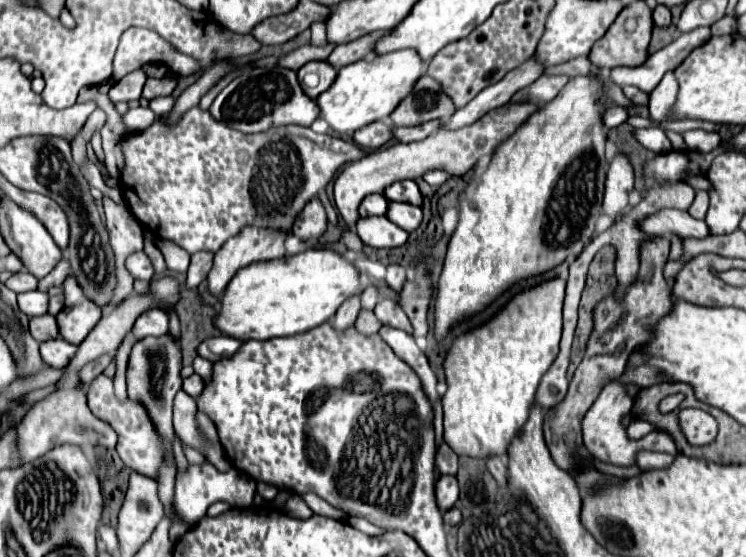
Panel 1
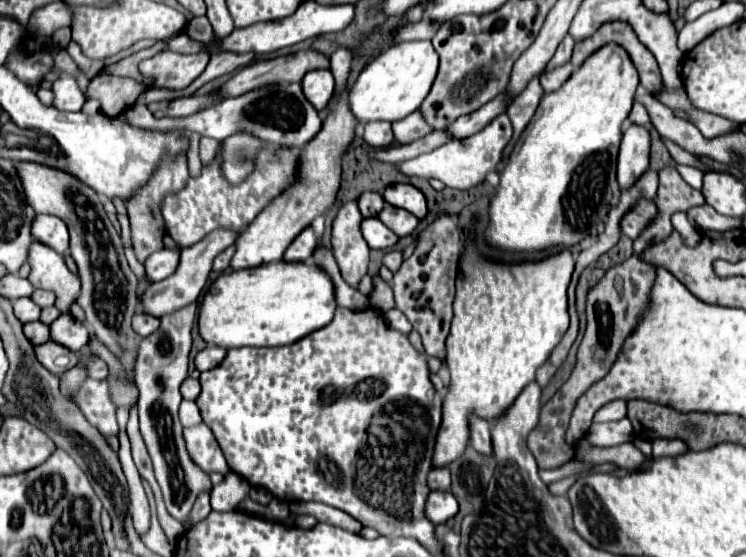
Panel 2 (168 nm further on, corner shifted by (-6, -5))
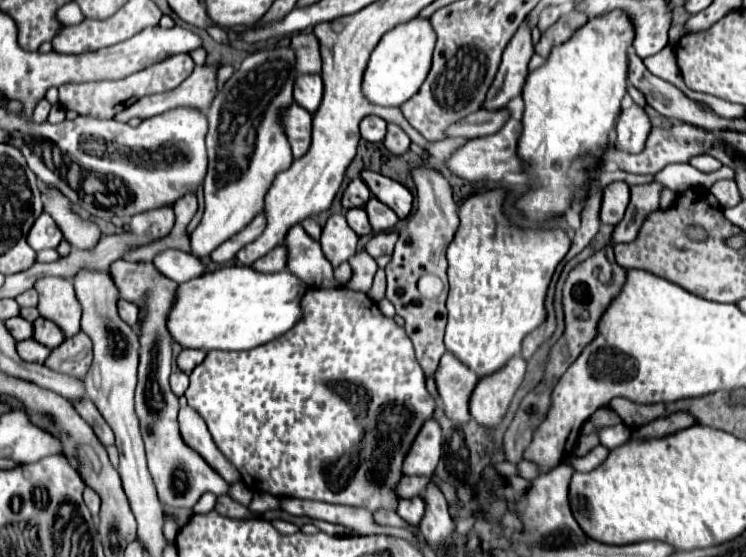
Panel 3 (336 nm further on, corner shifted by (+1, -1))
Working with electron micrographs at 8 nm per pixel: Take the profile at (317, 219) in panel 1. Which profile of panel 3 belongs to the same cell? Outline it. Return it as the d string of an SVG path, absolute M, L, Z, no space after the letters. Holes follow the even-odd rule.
M278 245L266 257L258 259L254 263L254 269L262 271L262 273L274 273L274 271L286 269L286 261L288 261L288 249L284 245Z

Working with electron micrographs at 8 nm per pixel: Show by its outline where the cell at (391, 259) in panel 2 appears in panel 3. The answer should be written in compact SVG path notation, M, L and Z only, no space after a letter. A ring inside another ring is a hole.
M386 231L386 233L378 233L370 239L370 243L366 245L366 251L376 259L382 255L390 255L394 249L394 243L398 239L396 231Z

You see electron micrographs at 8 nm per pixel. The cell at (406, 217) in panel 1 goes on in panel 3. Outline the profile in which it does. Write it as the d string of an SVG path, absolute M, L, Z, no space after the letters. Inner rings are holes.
M370 197L370 201L366 203L366 213L370 219L370 225L376 233L380 231L388 231L398 223L398 215L384 203L380 203L376 197Z

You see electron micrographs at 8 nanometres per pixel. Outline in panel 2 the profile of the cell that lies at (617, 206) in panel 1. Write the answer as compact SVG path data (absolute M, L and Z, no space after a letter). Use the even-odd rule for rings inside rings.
M631 123L631 127L623 133L619 161L617 161L617 181L621 189L631 187L637 177L641 177L649 167L649 149L651 135L645 127Z

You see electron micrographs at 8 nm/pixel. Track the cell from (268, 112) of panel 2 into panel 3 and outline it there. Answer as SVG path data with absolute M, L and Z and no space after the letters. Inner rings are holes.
M298 103L288 105L280 111L280 125L290 141L292 155L302 157L310 147L310 129L312 129L312 115L302 109Z

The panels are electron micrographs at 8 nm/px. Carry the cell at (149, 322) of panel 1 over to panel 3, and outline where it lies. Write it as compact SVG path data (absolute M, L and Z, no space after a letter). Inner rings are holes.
M120 299L120 301L118 301L118 313L120 313L122 321L126 321L130 327L138 329L138 323L140 323L140 311L138 311L138 307L136 307L134 303Z

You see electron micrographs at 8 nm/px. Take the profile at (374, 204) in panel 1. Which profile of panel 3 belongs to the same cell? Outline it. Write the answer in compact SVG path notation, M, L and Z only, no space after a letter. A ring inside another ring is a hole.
M358 177L358 179L354 179L354 181L346 187L344 197L342 197L342 205L344 205L344 209L364 207L368 199L370 199L370 189L368 189L368 185Z

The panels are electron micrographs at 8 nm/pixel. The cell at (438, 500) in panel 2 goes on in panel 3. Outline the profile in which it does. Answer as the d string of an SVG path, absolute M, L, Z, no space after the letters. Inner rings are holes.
M410 497L410 499L402 499L398 503L398 515L408 521L410 525L420 525L422 517L426 513L426 505L422 497Z

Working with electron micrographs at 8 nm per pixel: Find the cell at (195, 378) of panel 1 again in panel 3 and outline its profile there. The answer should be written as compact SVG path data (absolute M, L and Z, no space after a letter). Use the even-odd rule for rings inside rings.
M182 371L172 373L172 377L170 377L170 387L172 387L172 391L174 391L178 397L182 397L184 391L188 389L188 375L182 373Z

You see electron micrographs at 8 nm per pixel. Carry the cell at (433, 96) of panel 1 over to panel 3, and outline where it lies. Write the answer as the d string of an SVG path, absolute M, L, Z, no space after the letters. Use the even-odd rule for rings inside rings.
M388 123L388 133L384 137L384 145L390 153L402 155L410 147L410 137L404 133L404 129L396 123Z

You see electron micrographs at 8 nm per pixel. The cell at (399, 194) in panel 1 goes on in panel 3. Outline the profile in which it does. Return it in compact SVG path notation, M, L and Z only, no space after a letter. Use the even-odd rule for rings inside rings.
M362 171L362 179L366 181L368 189L382 201L386 203L390 209L394 209L394 213L400 219L406 219L412 211L412 193L398 181L384 177L380 173L374 171Z

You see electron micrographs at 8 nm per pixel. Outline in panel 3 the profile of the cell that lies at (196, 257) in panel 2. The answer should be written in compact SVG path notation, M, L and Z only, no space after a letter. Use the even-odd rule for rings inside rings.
M278 47L272 51L264 49L246 57L240 69L234 71L234 75L214 97L208 113L208 135L206 135L208 173L204 177L204 215L190 235L190 255L204 259L226 239L230 239L232 235L240 233L246 225L250 225L250 221L264 207L264 195L266 189L270 187L270 181L274 181L276 173L290 165L292 151L284 131L278 125L278 111L294 101L292 99L294 77L298 77L298 73L294 69L294 53L290 47Z

